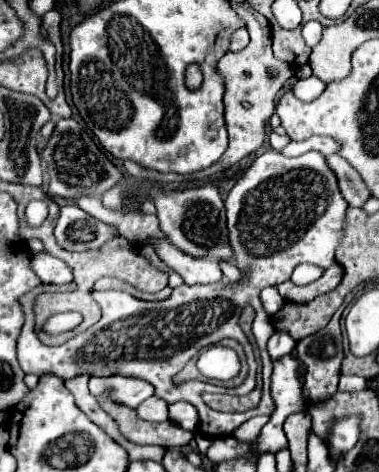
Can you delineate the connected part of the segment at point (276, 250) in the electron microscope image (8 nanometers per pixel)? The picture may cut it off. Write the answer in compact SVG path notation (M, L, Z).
M277 150L263 152L251 168L237 180L233 190L225 198L229 240L235 252L235 264L245 272L245 278L237 284L227 284L217 298L209 300L205 286L177 286L171 296L159 302L137 300L127 292L119 290L93 290L93 300L101 306L101 320L87 328L83 334L67 340L61 346L45 346L35 334L35 312L33 304L43 290L75 290L75 284L43 284L21 298L25 310L25 326L17 342L17 358L25 374L53 374L63 380L73 376L113 376L123 374L129 378L141 378L155 388L155 396L165 402L185 400L193 404L199 412L199 432L209 438L229 436L245 420L257 414L271 414L275 402L271 398L271 362L263 360L263 398L255 410L241 414L215 412L203 401L203 392L218 385L201 381L187 381L181 386L171 384L171 378L187 364L203 344L215 344L223 338L235 338L243 334L239 328L239 316L245 306L261 312L259 292L267 286L277 286L289 280L291 272L299 264L315 264L319 268L329 268L335 262L335 248L339 246L345 232L345 214L349 204L345 202L337 178L329 166L325 166L325 156L319 152L307 152L297 158L287 158Z

